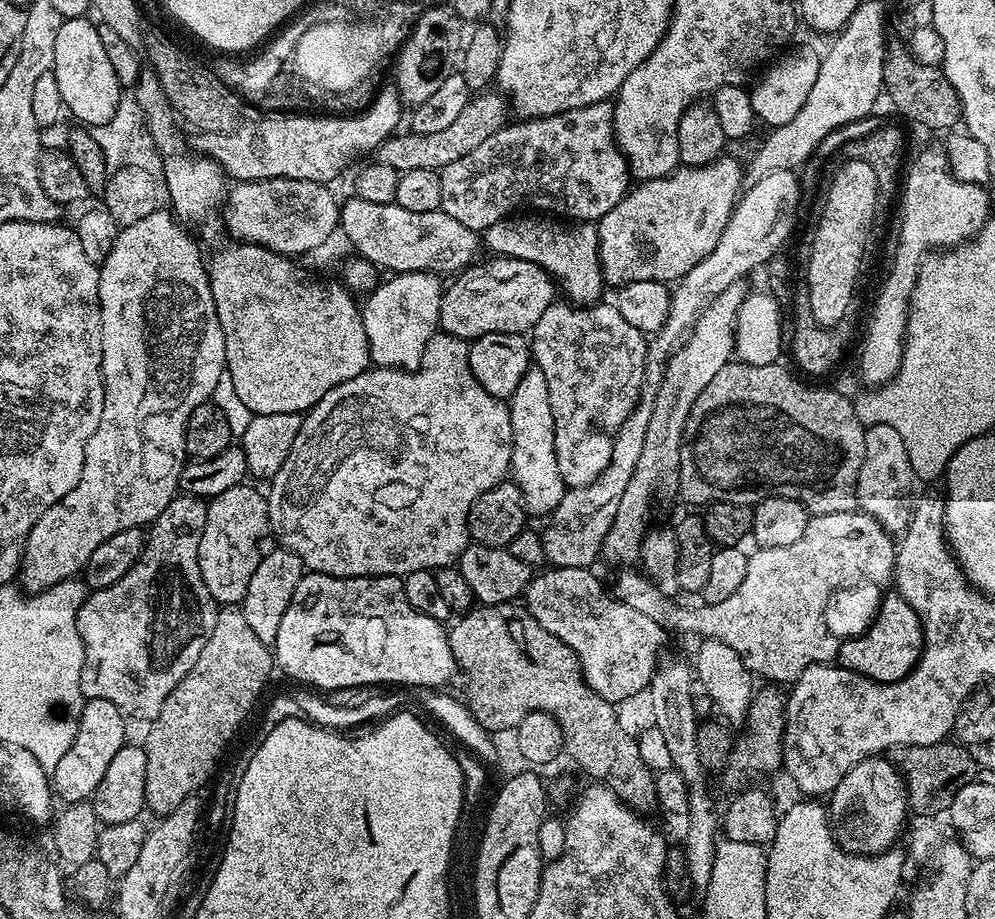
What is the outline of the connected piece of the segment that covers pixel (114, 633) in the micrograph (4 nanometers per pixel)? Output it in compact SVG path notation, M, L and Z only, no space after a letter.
M178 494L158 514L146 532L142 554L114 586L97 588L85 599L76 612L76 629L84 643L84 665L80 671L80 693L85 701L105 700L114 702L129 721L151 722L162 710L162 702L190 672L190 666L198 662L202 646L214 622L218 605L206 590L202 578L198 550L202 542L202 530L206 530L207 503L199 496Z

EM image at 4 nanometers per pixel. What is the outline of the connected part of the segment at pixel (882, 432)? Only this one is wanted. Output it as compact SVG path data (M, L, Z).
M869 423L864 429L864 461L856 487L859 507L867 516L873 516L889 534L903 534L908 529L910 508L900 504L900 499L907 494L911 484L914 484L914 477L902 434L898 434L894 426Z

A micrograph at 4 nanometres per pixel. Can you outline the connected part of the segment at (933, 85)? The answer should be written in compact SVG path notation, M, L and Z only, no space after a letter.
M904 47L887 49L883 66L884 92L897 112L930 130L946 130L961 119L960 102L953 86L937 65L921 64Z

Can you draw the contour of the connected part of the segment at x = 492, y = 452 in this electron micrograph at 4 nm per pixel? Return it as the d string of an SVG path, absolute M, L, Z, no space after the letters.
M443 330L437 331L436 335L430 337L426 342L426 348L420 358L419 368L409 370L407 368L369 367L367 372L358 374L358 378L350 378L350 382L342 382L342 386L334 386L334 390L327 392L313 408L308 409L306 415L300 421L298 438L294 438L294 446L290 446L290 454L286 454L286 462L282 462L282 470L278 470L278 474L272 476L266 488L268 526L271 535L276 535L275 543L279 545L279 547L286 549L287 552L293 552L308 572L321 572L322 574L330 574L331 576L398 576L403 578L414 570L439 570L455 565L457 561L459 561L460 555L464 553L465 548L467 548L470 543L468 534L470 506L474 506L474 502L479 496L486 494L486 490L490 490L495 484L501 483L501 481L509 475L512 466L512 427L510 426L508 404L505 403L505 401L494 398L490 394L486 394L486 390L482 390L478 378L474 378L474 374L470 370L468 345L469 341L460 340L457 336L452 336L449 332Z

